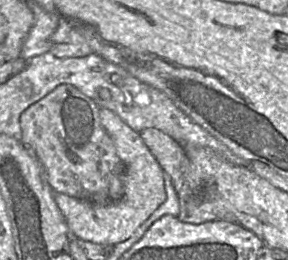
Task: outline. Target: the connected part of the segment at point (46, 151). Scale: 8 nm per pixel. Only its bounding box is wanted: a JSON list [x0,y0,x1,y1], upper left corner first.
[19,86,124,205]

